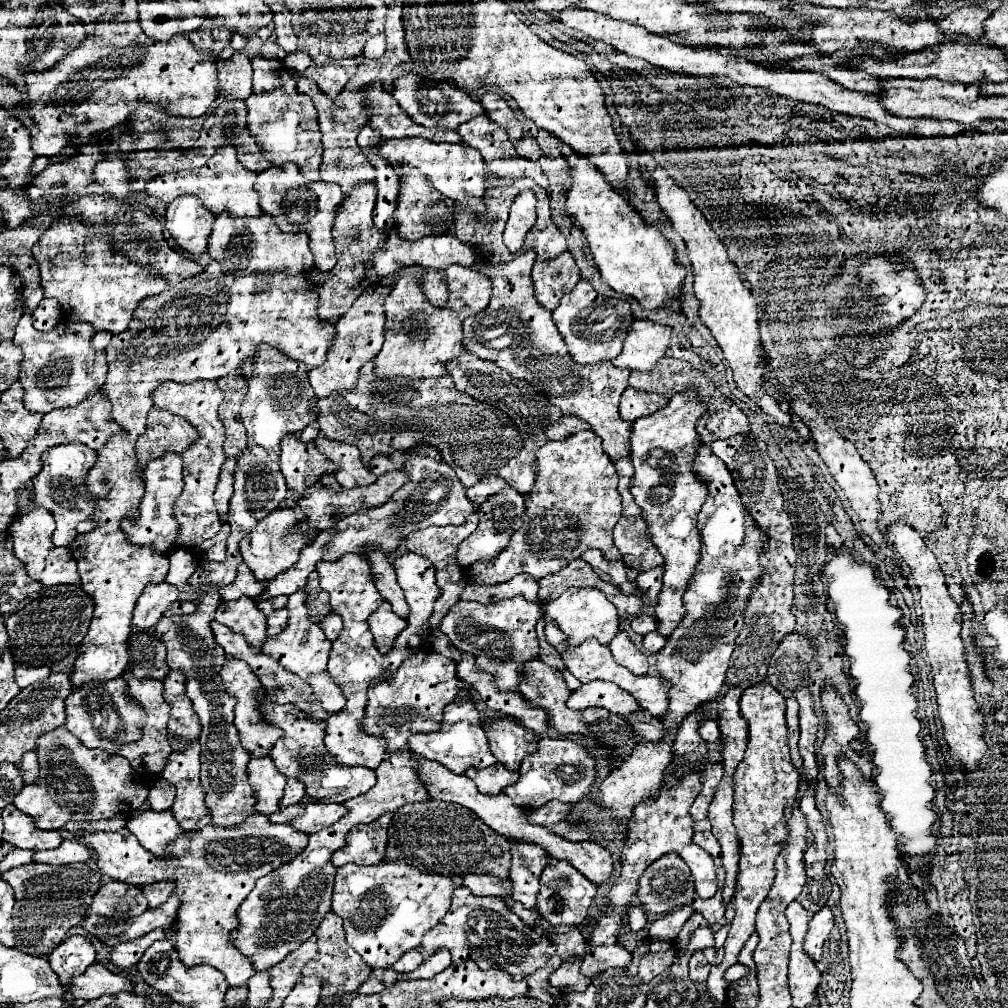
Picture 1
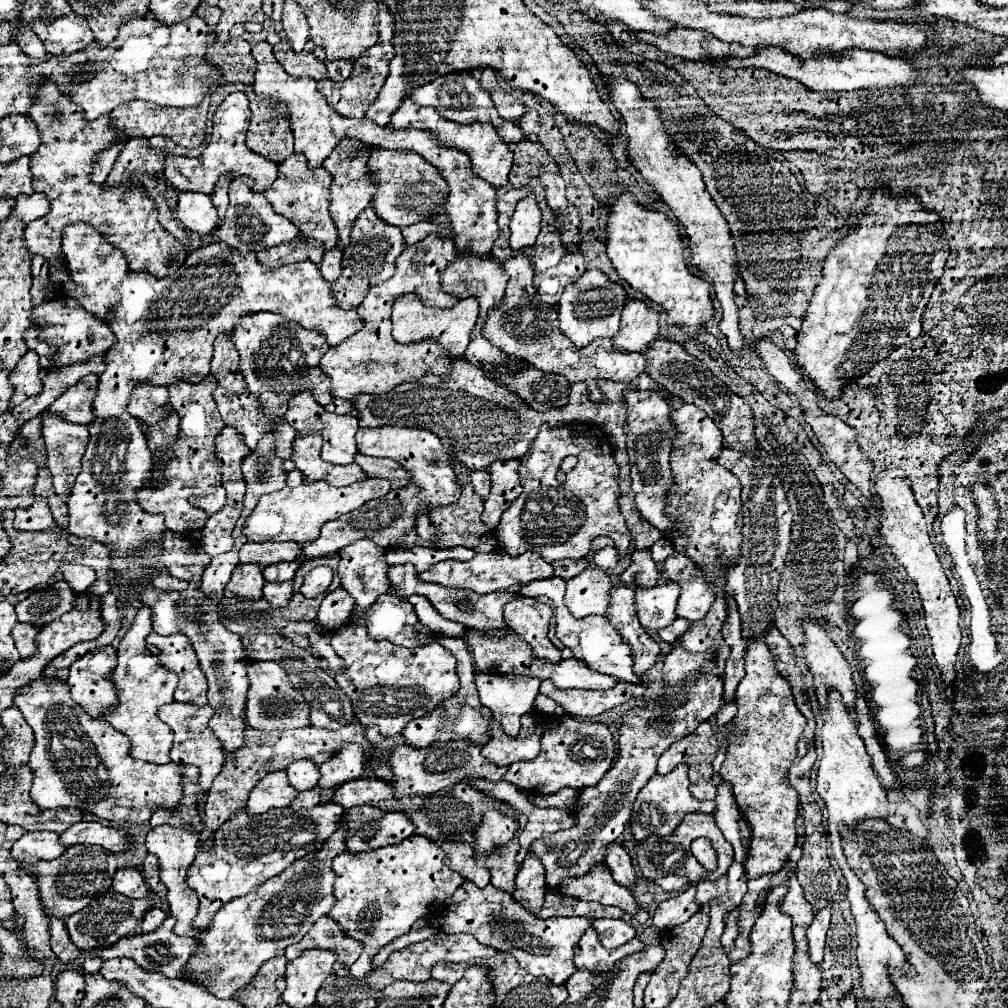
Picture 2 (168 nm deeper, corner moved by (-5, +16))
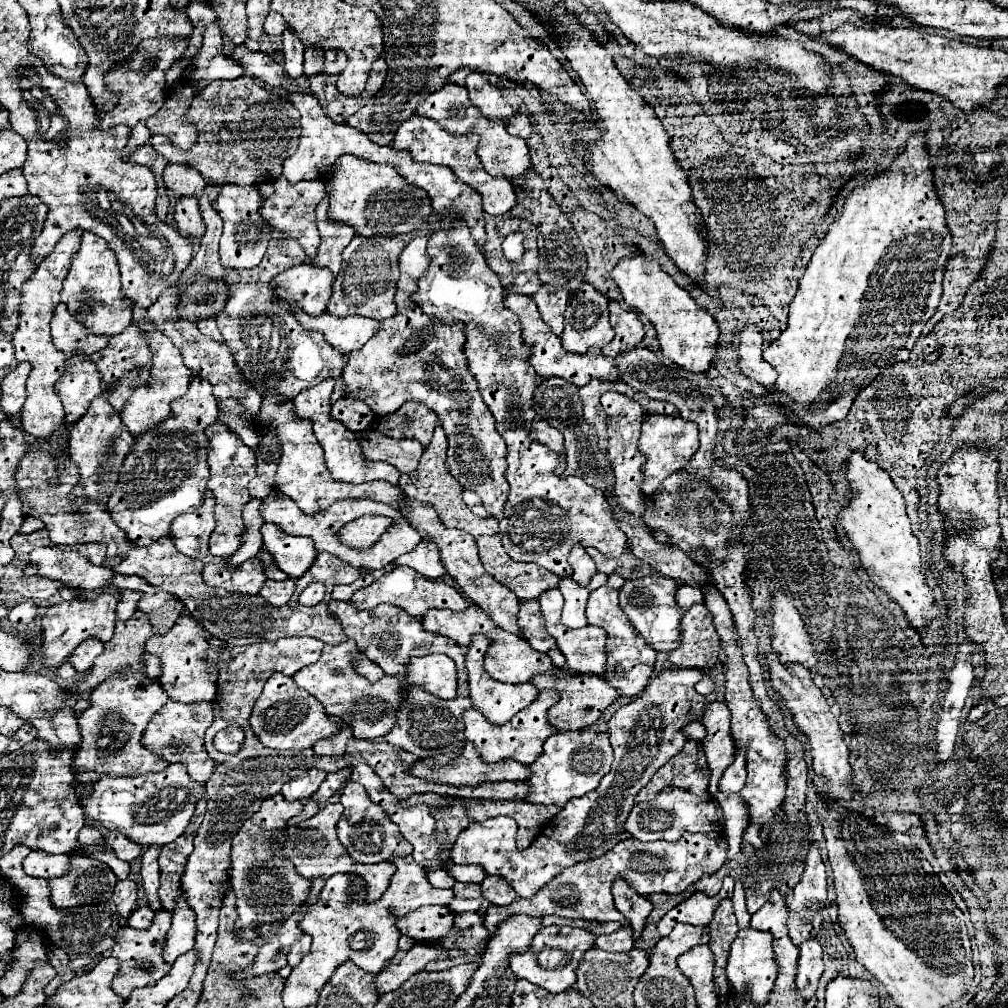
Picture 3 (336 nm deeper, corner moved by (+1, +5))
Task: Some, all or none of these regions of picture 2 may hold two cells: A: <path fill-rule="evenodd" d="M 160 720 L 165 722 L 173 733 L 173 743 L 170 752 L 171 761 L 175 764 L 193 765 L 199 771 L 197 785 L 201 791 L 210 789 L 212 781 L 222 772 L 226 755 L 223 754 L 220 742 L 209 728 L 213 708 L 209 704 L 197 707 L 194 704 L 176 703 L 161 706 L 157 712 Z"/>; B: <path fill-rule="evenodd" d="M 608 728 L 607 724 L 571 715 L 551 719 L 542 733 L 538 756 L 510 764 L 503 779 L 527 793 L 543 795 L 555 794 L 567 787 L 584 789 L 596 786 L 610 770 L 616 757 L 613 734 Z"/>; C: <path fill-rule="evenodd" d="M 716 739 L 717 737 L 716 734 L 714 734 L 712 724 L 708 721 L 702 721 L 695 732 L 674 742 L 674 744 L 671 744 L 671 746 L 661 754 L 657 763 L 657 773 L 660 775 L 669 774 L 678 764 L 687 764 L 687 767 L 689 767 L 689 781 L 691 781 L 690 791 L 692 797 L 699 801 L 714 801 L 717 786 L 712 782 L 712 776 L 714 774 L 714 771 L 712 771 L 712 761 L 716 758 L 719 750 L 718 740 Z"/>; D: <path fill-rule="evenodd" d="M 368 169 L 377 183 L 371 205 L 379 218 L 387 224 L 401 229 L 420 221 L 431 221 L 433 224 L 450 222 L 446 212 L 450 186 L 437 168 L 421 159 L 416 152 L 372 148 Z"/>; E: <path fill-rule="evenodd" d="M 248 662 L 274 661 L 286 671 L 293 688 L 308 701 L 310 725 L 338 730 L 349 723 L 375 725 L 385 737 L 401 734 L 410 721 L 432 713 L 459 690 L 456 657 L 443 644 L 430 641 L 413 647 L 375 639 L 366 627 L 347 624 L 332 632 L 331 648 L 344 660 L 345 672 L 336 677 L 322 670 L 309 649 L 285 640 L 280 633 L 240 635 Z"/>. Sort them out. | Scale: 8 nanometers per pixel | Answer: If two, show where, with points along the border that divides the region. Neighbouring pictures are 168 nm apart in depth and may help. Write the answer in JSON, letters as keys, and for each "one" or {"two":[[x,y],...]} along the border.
{"A":"one","B":"one","C":"one","D":"one","E":{"two":[[335,677],[336,684],[347,695],[351,703],[351,710],[355,721]]}}

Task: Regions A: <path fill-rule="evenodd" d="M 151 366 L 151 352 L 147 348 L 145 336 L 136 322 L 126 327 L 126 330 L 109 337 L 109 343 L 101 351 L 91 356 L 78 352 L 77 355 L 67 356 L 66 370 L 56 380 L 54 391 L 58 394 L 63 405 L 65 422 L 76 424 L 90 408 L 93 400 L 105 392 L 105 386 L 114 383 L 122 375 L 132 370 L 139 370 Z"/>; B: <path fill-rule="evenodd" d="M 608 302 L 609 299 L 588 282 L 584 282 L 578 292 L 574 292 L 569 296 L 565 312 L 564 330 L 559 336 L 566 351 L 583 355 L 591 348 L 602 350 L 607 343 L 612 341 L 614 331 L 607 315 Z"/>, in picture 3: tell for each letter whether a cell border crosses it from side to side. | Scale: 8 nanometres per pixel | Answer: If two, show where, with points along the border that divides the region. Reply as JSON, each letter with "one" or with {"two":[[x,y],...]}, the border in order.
{"A":{"two":[[91,356],[90,359],[95,364],[104,386]]},"B":"one"}

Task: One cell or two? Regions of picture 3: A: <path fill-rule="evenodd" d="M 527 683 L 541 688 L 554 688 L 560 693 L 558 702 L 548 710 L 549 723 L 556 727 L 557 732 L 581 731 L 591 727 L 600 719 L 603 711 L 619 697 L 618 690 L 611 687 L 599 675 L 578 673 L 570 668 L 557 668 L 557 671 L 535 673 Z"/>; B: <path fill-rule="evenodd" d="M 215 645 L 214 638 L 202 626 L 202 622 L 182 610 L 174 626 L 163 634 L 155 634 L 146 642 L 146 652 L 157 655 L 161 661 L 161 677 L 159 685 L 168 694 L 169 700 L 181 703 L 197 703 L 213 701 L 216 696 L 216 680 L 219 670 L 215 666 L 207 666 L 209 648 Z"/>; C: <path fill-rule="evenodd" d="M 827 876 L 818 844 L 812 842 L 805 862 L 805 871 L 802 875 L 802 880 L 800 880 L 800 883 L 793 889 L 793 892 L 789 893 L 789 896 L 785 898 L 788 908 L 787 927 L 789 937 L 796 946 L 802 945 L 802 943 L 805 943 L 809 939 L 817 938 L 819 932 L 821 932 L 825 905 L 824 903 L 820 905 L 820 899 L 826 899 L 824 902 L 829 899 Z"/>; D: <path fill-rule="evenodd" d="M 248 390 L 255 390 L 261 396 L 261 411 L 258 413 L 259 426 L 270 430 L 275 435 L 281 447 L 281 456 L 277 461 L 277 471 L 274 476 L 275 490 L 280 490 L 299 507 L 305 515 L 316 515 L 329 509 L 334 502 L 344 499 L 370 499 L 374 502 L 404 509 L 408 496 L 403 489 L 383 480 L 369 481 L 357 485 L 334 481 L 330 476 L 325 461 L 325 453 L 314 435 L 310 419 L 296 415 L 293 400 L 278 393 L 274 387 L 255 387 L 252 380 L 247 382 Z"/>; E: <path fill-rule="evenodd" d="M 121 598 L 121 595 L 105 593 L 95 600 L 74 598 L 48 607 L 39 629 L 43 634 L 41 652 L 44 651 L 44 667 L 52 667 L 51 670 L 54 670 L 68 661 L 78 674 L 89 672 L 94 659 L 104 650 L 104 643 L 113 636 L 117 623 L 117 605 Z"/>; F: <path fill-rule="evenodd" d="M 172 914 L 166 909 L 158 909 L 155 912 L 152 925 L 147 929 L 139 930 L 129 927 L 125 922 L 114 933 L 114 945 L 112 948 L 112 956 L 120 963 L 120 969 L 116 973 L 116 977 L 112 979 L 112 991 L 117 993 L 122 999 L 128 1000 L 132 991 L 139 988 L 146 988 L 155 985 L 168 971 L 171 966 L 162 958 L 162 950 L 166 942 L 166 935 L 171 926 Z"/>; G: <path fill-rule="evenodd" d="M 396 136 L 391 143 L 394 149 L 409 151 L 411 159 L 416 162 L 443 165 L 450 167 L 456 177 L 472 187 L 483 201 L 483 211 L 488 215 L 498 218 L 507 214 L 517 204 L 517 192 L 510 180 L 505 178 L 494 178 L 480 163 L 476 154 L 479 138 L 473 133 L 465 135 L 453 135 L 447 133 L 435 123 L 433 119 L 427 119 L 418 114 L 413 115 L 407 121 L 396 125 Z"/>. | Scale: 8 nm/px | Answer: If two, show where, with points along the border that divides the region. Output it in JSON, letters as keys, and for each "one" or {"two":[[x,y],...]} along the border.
{"A":"one","B":"one","C":"one","D":"one","E":{"two":[[103,643],[96,637],[85,638],[71,651],[68,660]]},"F":"one","G":"one"}

